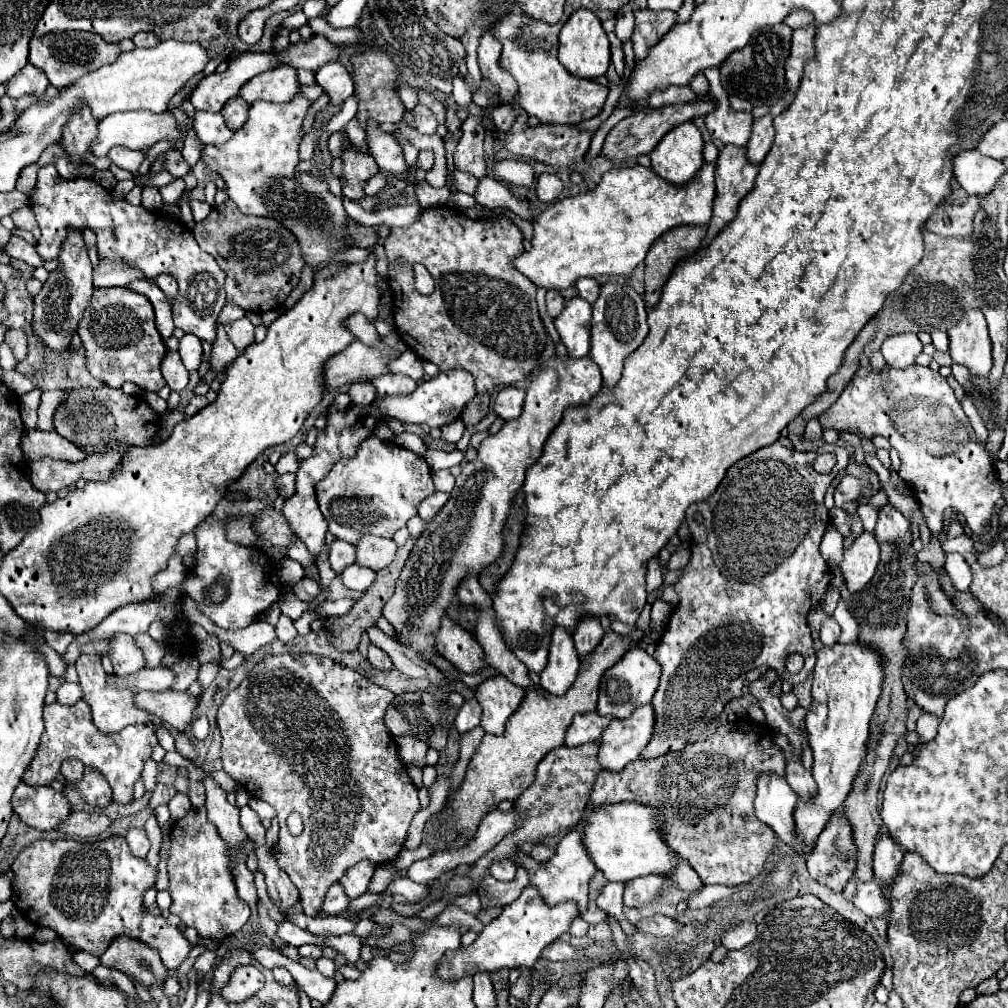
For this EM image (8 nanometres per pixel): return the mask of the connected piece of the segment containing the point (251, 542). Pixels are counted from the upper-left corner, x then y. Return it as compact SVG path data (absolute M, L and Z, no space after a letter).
M248 517L230 521L228 527L226 527L226 537L230 541L240 543L240 545L246 545L246 547L254 547L256 545L256 535L250 529L250 519Z

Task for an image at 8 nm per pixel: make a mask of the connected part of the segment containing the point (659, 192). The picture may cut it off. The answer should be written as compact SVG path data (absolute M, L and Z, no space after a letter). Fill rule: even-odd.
M706 163L702 171L684 187L676 187L656 175L650 167L634 165L626 169L612 169L604 173L596 189L580 193L576 197L566 197L550 207L546 207L534 221L532 249L524 251L512 265L526 275L536 287L542 289L566 289L572 287L580 277L596 275L630 275L634 267L644 261L652 243L672 227L678 225L708 225L712 217L714 201L714 165Z

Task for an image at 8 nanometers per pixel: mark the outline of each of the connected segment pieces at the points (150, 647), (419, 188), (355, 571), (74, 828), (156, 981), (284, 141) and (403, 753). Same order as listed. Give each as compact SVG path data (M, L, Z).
M148 633L134 635L134 643L142 649L146 661L148 661L148 667L158 667L160 665L162 655L166 653L166 647L162 647L158 641L154 641Z
M419 168L419 170L416 171L414 188L420 206L423 209L429 207L444 206L451 194L447 186L442 188L433 188L425 180L425 174L423 170Z
M350 565L350 567L346 567L346 571L340 575L342 577L342 581L344 581L344 585L348 587L348 589L354 589L354 591L368 591L370 589L370 585L374 583L374 579L376 579L376 571L372 571L372 569L366 569L366 567L360 567L360 565Z
M72 811L56 831L66 837L92 837L106 831L108 825L110 819L98 811Z
M120 935L110 941L110 947L98 957L104 967L114 967L128 977L144 983L148 989L152 985L164 985L166 967L160 961L158 951L142 941Z
M300 93L288 103L266 103L254 101L250 105L250 117L224 145L202 145L202 159L206 167L216 171L226 181L228 197L246 215L272 217L286 225L302 247L302 257L314 269L326 263L334 271L340 261L330 259L332 249L348 247L344 239L346 211L342 199L328 191L328 185L310 173L296 173L298 165L298 137L304 115L310 101Z
M398 737L398 753L402 761L412 761L416 767L424 767L424 757L428 751L428 745L420 739L412 739L412 737Z

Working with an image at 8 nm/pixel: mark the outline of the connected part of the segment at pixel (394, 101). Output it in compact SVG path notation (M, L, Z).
M372 45L366 47L366 51L360 51L358 55L350 57L352 63L352 81L354 81L354 95L358 97L358 111L356 119L362 129L366 129L366 123L370 119L378 123L398 123L406 111L402 101L398 99L398 93L394 89L394 81L398 77L398 67L392 61L388 53L384 53L380 47Z

